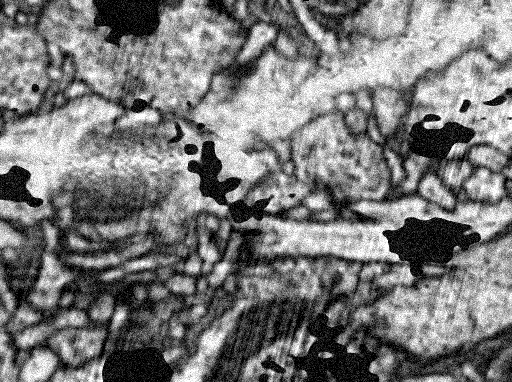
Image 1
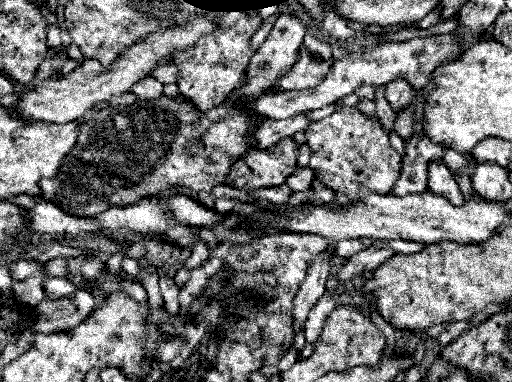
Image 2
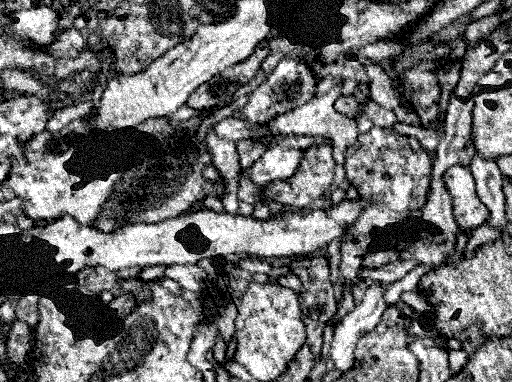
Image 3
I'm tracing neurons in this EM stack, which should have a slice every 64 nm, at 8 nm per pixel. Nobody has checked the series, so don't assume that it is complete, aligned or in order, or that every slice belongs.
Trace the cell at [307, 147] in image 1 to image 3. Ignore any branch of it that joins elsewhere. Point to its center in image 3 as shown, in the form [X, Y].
[391, 170]

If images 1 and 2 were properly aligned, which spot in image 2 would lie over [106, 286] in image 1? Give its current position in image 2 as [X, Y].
[86, 264]

